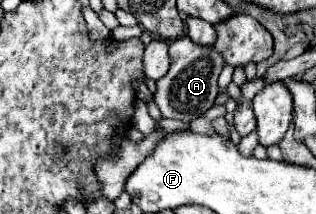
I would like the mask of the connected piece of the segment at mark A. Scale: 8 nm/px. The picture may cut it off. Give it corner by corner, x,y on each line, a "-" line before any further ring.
178,37
170,45
170,59
172,65
168,73
156,81
154,101
162,117
192,123
214,105
214,99
218,97
218,75
224,67
224,59
220,59
220,53
216,53
216,49
204,49
202,45
196,45
190,37

